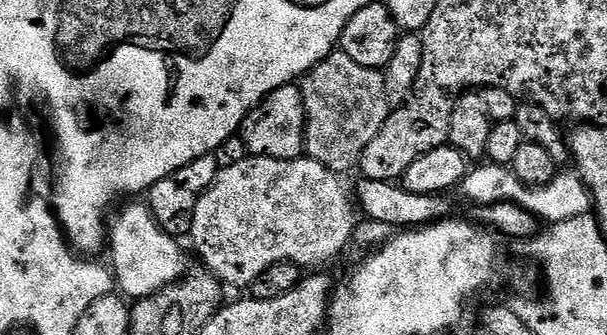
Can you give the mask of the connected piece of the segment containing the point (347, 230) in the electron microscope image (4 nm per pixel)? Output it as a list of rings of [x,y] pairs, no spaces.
[[[248,156],[245,159],[234,163],[228,168],[224,166],[219,169],[217,177],[210,185],[210,188],[201,196],[200,202],[197,203],[192,226],[188,233],[190,239],[192,238],[195,250],[205,263],[203,265],[207,268],[207,271],[214,273],[221,283],[228,286],[230,284],[232,286],[248,288],[260,274],[274,265],[291,263],[297,264],[301,268],[318,266],[336,257],[346,246],[349,247],[349,244],[353,241],[354,230],[358,223],[358,214],[353,193],[342,182],[343,177],[339,173],[332,171],[322,163],[318,163],[307,156],[301,156],[296,159],[272,159],[270,156]]]

